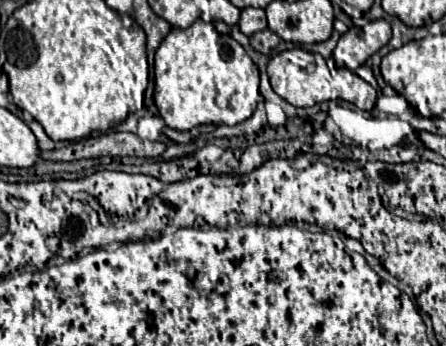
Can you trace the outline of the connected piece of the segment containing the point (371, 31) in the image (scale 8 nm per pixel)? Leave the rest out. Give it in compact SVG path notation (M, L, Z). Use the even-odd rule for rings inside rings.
M384 19L370 21L364 27L350 27L348 33L340 37L333 51L336 65L351 67L351 70L355 71L370 55L374 55L380 47L390 41L390 35L390 25Z

